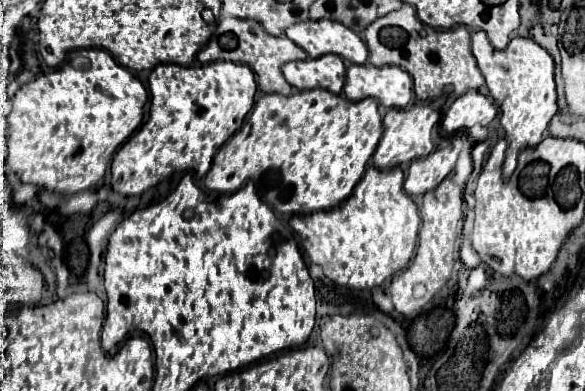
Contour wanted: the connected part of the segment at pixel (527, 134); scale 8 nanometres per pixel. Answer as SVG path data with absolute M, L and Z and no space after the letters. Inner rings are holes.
M473 31L471 49L485 77L489 95L501 109L501 125L509 141L503 175L509 177L517 167L519 151L525 147L535 147L543 139L543 133L551 117L557 113L557 93L555 93L555 79L553 79L555 61L547 49L543 49L533 39L525 39L525 37L513 37L507 49L499 51L489 45L485 31Z

